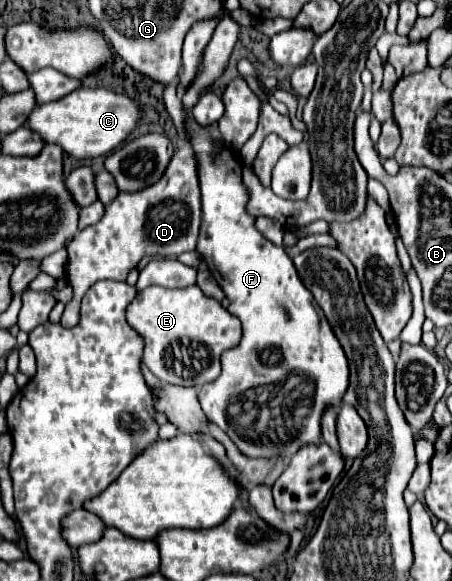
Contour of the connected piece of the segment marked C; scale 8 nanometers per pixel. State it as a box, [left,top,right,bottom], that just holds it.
[26,88,140,160]

